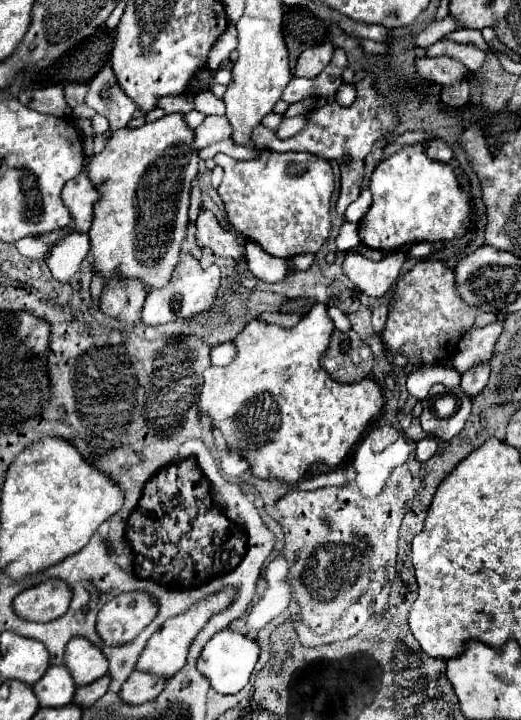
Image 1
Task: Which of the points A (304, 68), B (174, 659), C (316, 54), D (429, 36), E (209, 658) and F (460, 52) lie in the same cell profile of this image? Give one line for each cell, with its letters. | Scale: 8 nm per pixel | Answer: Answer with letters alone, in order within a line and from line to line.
A C
B
D
E
F

